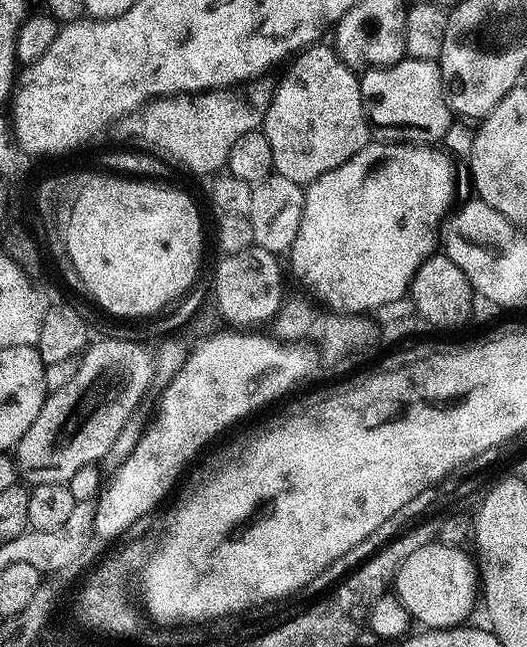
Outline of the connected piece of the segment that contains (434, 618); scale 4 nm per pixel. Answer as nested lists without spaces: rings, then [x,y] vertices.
[[[435,542],[427,545],[424,549],[415,551],[410,558],[406,559],[397,571],[394,581],[394,595],[400,600],[401,605],[408,611],[409,617],[416,620],[428,630],[451,630],[463,625],[472,608],[472,603],[478,600],[478,568],[473,557],[468,556],[459,547],[447,548],[444,544]]]

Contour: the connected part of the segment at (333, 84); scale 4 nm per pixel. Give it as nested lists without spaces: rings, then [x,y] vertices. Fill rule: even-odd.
[[[313,44],[287,65],[288,73],[262,112],[262,131],[270,142],[275,175],[301,186],[313,184],[319,176],[342,166],[370,143],[360,76],[335,47],[326,45]]]

